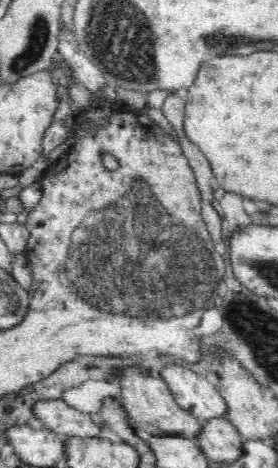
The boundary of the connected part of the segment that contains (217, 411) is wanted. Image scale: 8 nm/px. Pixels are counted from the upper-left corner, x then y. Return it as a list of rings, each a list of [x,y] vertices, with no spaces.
[[[169,365],[169,367],[161,368],[160,377],[167,382],[174,400],[185,410],[188,411],[193,417],[202,421],[211,421],[217,417],[224,417],[227,415],[227,402],[220,394],[220,387],[214,386],[209,381],[205,380],[202,374],[197,374],[189,368],[184,368],[179,365]]]

